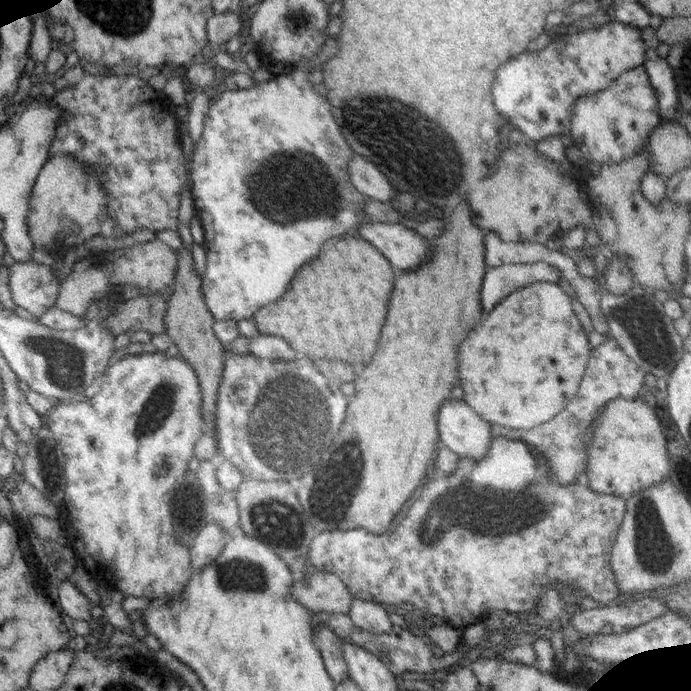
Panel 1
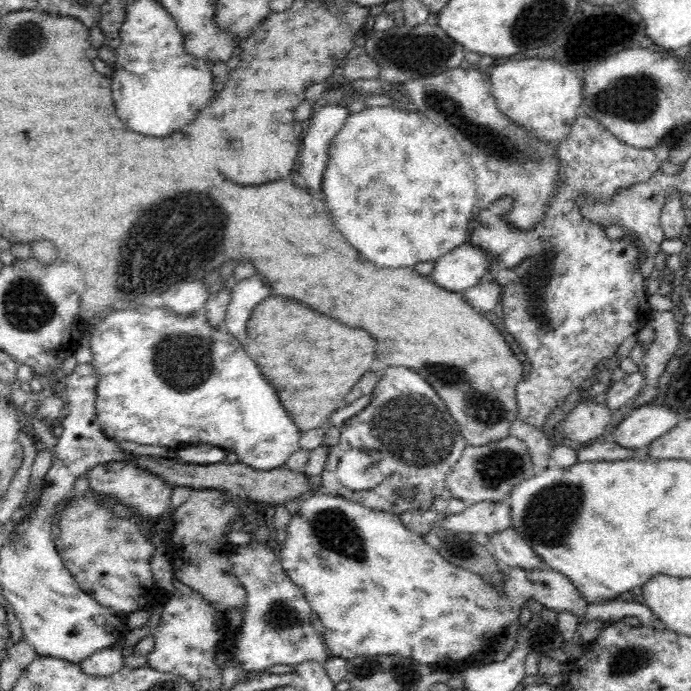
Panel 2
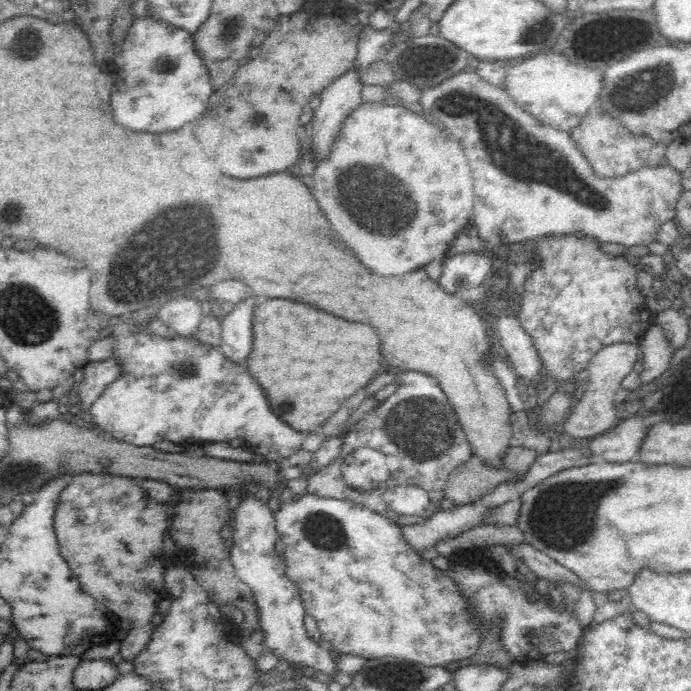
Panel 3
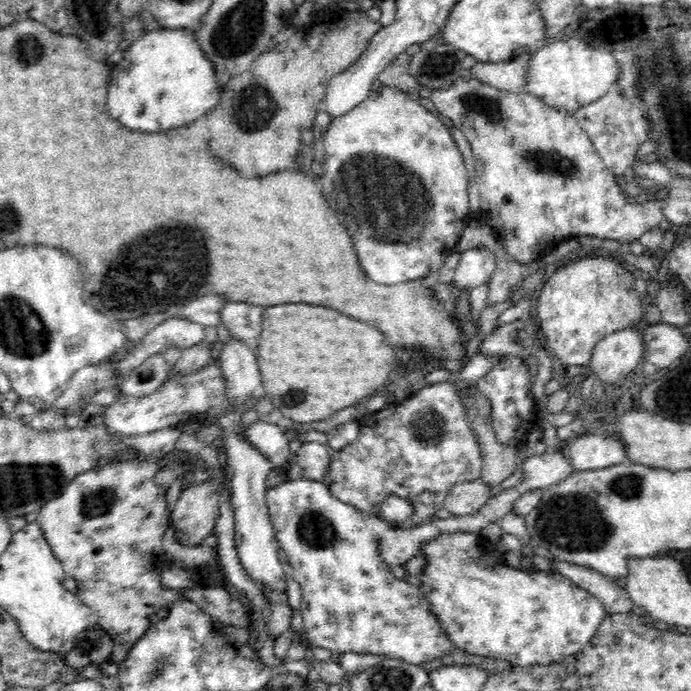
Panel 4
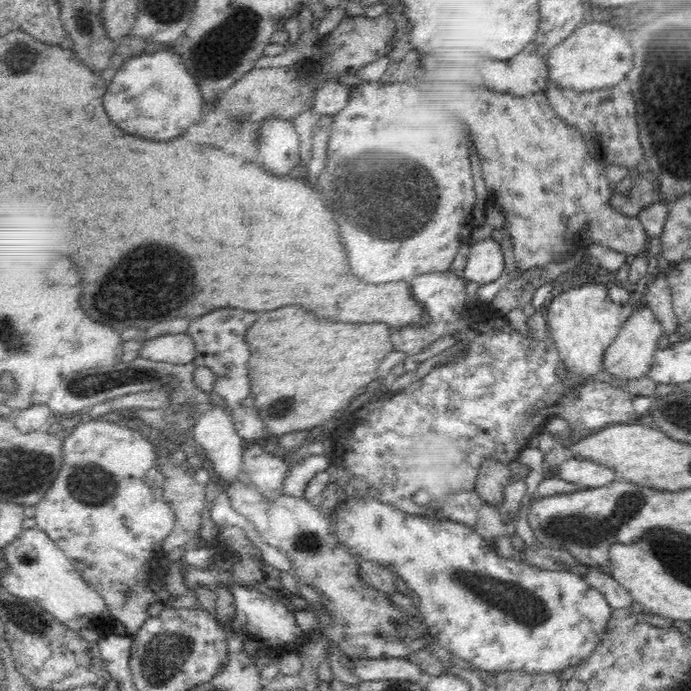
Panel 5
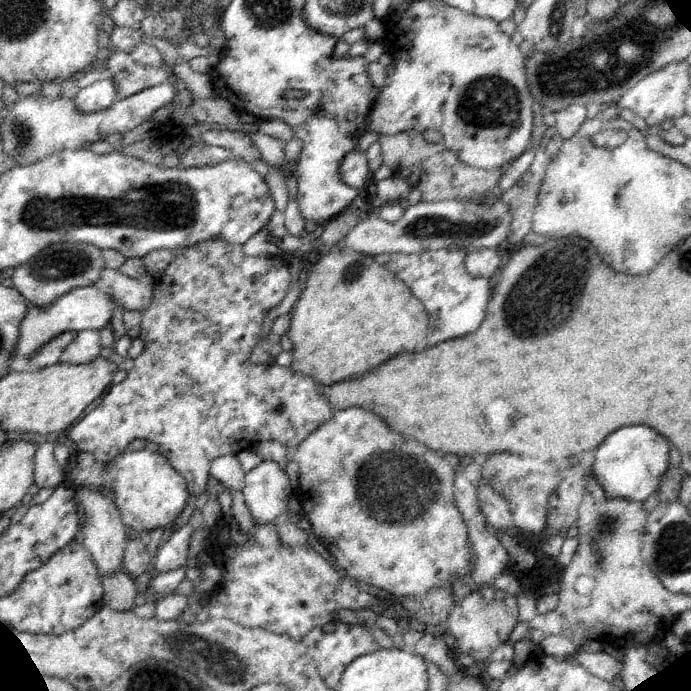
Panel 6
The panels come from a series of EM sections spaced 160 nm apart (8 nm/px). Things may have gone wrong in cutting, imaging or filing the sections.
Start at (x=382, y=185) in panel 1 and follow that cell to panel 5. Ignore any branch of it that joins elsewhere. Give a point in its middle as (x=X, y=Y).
(x=179, y=349)

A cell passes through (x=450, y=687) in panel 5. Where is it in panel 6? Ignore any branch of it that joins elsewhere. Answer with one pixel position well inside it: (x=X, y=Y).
(x=101, y=93)

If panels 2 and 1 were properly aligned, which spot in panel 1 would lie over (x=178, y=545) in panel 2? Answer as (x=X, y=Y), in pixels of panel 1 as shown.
(x=108, y=252)

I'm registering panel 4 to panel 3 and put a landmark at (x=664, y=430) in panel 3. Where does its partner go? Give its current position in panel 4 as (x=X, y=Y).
(x=663, y=423)

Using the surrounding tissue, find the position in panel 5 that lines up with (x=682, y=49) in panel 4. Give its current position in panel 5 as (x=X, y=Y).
(x=684, y=38)

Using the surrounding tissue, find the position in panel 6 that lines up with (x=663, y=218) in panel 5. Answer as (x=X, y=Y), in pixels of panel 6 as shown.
(x=138, y=629)

